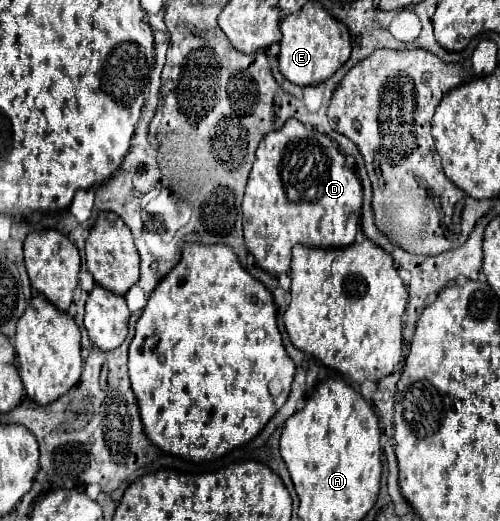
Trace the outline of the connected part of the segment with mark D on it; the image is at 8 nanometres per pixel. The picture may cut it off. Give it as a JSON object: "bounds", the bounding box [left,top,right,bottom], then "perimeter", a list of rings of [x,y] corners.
{"bounds":[243,120,363,274],"perimeter":[[[287,120],[287,126],[269,132],[253,162],[249,182],[243,198],[243,232],[245,246],[255,256],[255,262],[269,274],[285,274],[291,264],[291,250],[295,244],[313,248],[343,248],[355,242],[363,206],[363,188],[357,174],[347,168],[345,156],[337,150],[331,138],[307,128],[299,120]]]}

